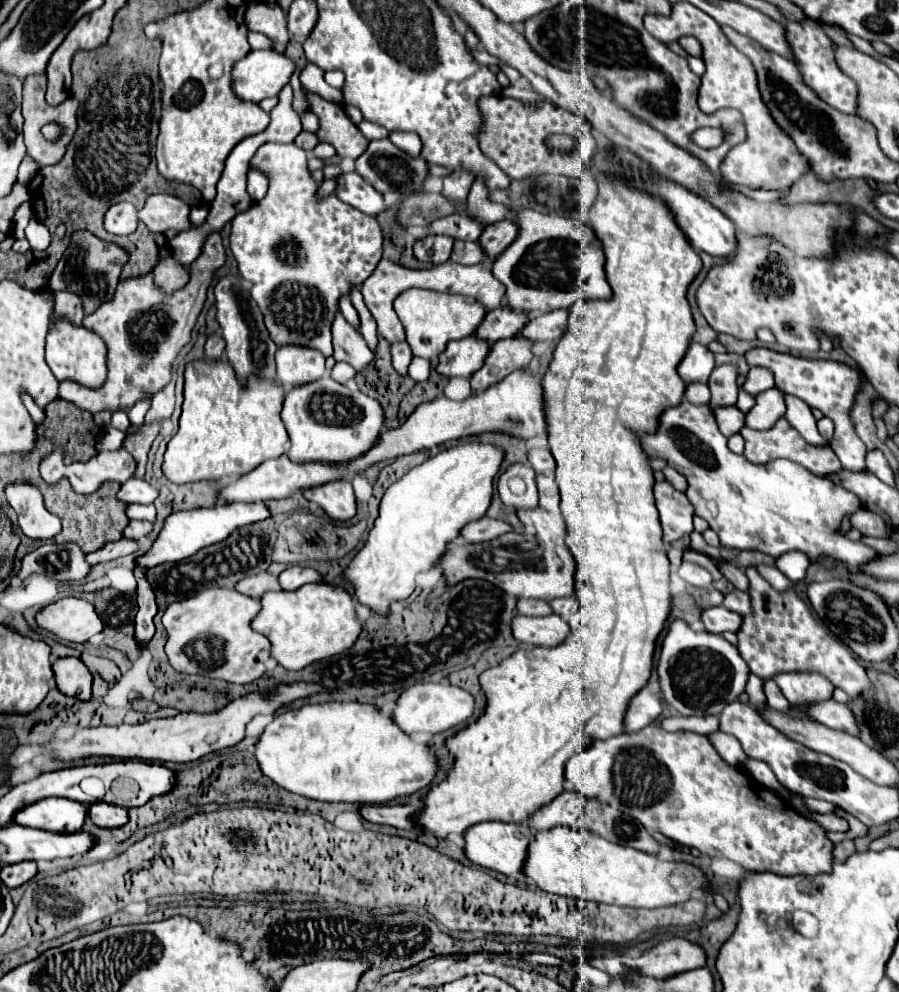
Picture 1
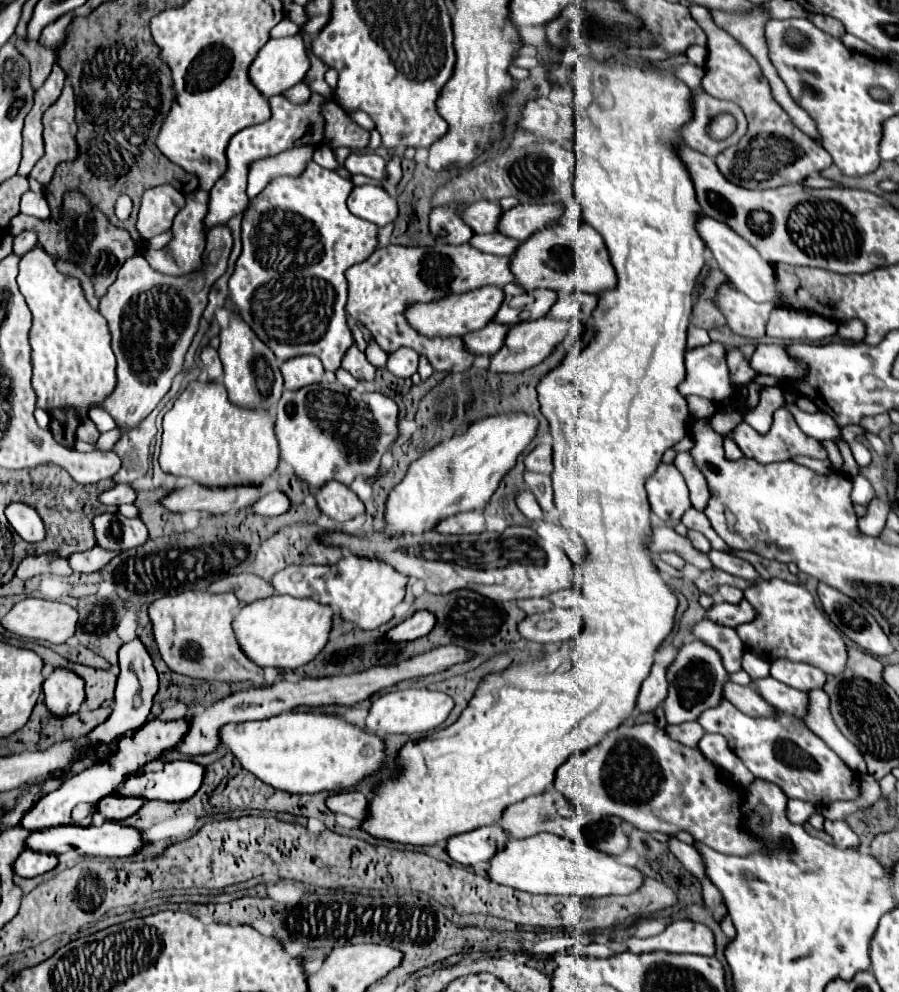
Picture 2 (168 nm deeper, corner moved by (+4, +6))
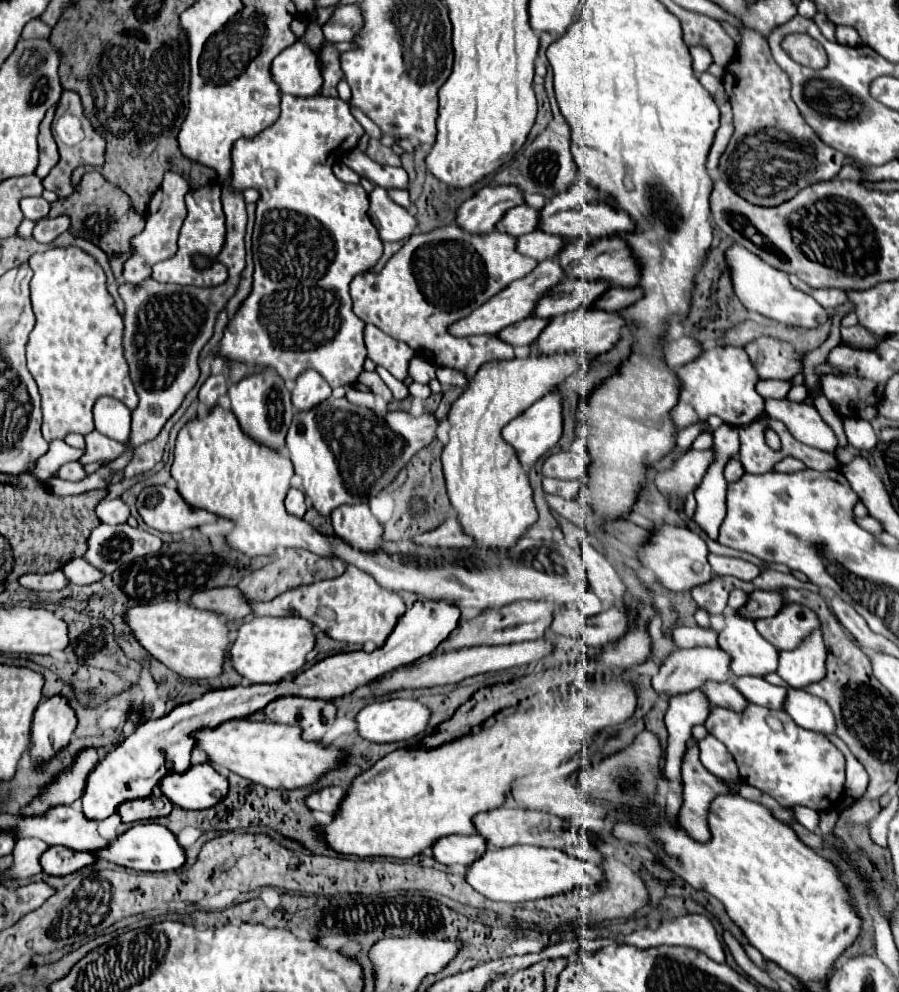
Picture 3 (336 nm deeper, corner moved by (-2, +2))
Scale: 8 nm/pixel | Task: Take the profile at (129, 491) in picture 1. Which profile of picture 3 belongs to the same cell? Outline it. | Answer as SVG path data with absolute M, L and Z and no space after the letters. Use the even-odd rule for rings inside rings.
M116 498L116 500L102 500L96 506L96 516L104 524L126 524L126 520L130 516L130 508L120 498Z

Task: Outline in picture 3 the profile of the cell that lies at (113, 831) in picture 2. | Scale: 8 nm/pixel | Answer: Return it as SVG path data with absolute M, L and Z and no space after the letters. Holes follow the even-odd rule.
M138 824L134 828L130 828L128 832L124 832L122 836L118 836L116 840L110 842L110 846L106 850L102 850L102 856L106 856L106 860L132 868L132 870L144 870L144 872L168 872L168 870L178 870L180 866L184 866L186 862L186 852L184 848L178 844L176 836L162 824Z

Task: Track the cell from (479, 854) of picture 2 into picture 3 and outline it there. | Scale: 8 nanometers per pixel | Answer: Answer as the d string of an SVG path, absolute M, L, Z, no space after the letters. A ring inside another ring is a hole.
M478 834L472 836L444 836L432 846L434 860L442 864L470 864L486 852L486 840Z

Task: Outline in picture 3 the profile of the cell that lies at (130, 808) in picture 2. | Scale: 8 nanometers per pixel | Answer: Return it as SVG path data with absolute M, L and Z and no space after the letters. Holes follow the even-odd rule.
M154 790L148 798L130 800L124 802L118 808L122 822L138 822L138 820L150 820L150 818L162 818L172 812L172 802L160 792Z

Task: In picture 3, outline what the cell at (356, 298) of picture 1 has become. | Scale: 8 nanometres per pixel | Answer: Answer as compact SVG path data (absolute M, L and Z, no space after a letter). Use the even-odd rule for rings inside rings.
M376 368L376 372L378 372L378 376L386 382L386 386L392 390L392 394L394 394L394 398L396 400L404 400L404 398L408 398L410 394L408 394L408 386L404 384L404 382L400 382L400 380L396 380L386 368Z

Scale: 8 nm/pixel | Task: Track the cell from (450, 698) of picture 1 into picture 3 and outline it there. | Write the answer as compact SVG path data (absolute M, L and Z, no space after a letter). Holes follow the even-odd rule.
M384 700L356 714L356 732L370 742L410 740L426 730L430 710L418 700Z

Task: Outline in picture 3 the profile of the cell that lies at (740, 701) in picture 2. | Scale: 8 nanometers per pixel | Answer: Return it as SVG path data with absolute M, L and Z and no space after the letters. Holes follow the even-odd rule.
M706 682L702 686L702 692L706 694L712 706L722 706L734 712L740 712L748 706L746 698L742 698L742 694L732 684L726 684L726 682Z

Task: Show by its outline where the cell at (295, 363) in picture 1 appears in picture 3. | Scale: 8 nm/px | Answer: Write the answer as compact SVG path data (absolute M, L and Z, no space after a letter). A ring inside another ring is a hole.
M308 370L296 380L296 386L292 390L292 404L296 410L310 410L328 400L330 394L332 388L328 386L328 382L316 370Z

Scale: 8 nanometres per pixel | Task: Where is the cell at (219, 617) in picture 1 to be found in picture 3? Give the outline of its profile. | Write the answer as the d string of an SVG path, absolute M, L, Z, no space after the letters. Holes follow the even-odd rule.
M163 600L139 604L126 612L126 626L134 640L158 662L182 678L214 678L222 674L224 650L230 644L228 626L218 614L198 610L186 602Z

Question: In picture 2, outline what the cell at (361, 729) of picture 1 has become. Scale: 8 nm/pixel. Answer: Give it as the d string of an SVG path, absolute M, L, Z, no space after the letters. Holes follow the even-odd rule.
M302 710L284 712L260 722L226 724L220 730L220 738L248 772L290 794L338 792L352 788L364 778L378 774L386 760L384 738L338 716Z

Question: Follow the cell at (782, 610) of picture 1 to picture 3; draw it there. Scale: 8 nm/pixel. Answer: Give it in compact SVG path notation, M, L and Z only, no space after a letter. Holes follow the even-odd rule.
M786 604L778 616L770 620L756 620L754 624L762 638L774 644L778 652L794 650L810 634L810 630L820 626L816 614L800 604Z

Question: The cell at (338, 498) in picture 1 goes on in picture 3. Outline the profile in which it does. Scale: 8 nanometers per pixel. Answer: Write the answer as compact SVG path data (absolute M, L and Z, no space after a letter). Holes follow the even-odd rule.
M366 504L340 506L332 512L334 532L352 548L362 552L382 550L382 524L374 518Z

